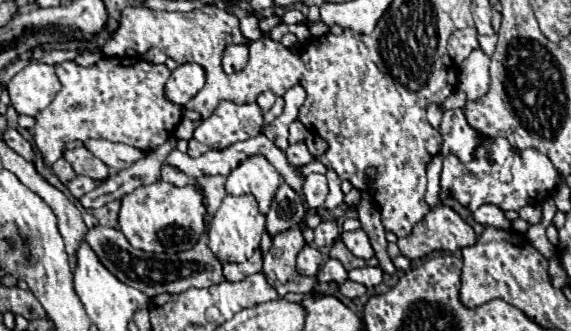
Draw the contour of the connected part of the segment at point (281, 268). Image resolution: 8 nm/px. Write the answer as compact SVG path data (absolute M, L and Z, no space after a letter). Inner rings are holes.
M298 228L286 230L278 234L272 242L270 252L264 256L264 276L276 288L278 296L286 296L288 292L296 294L312 294L318 280L300 276L296 272L296 254L298 246L304 246L302 232Z

